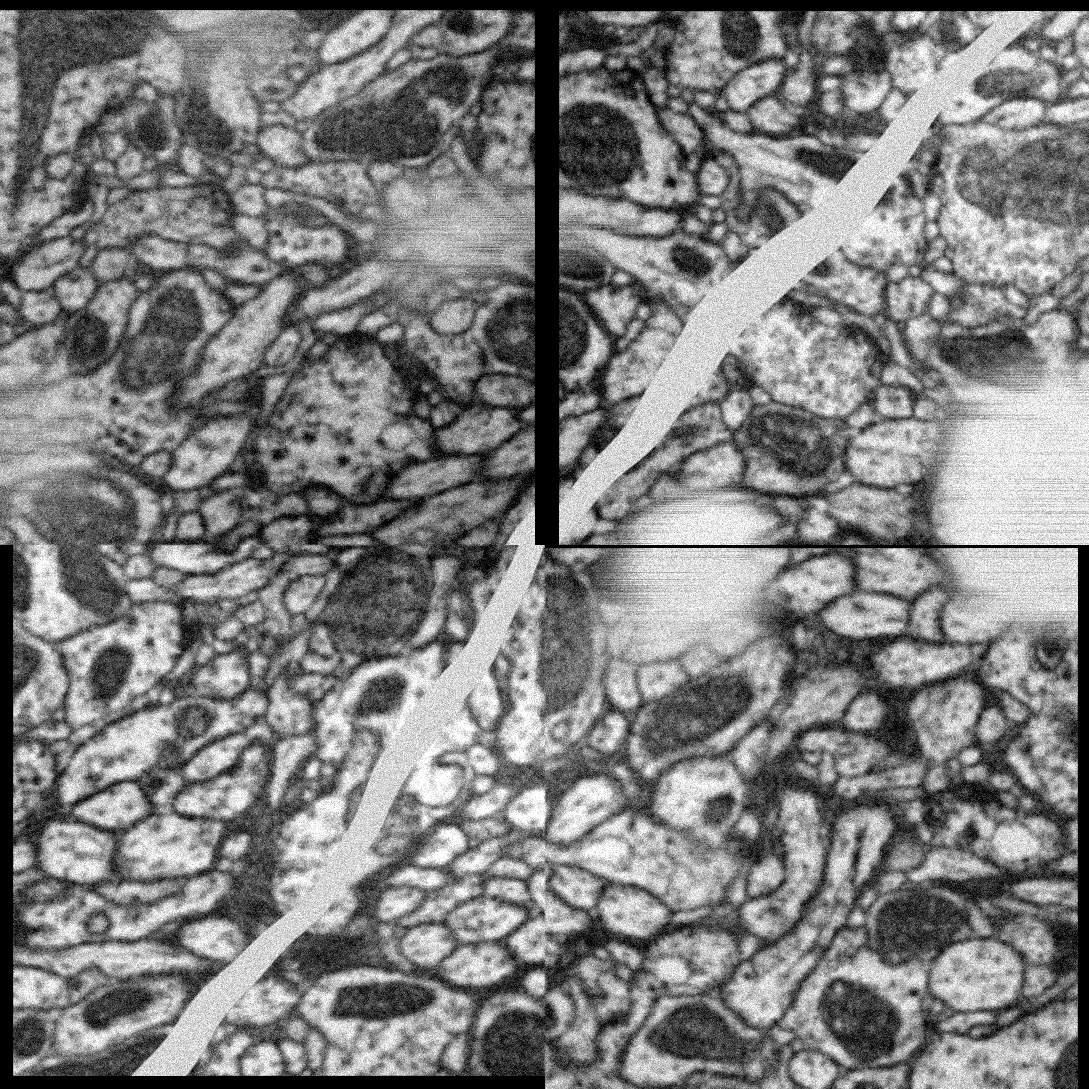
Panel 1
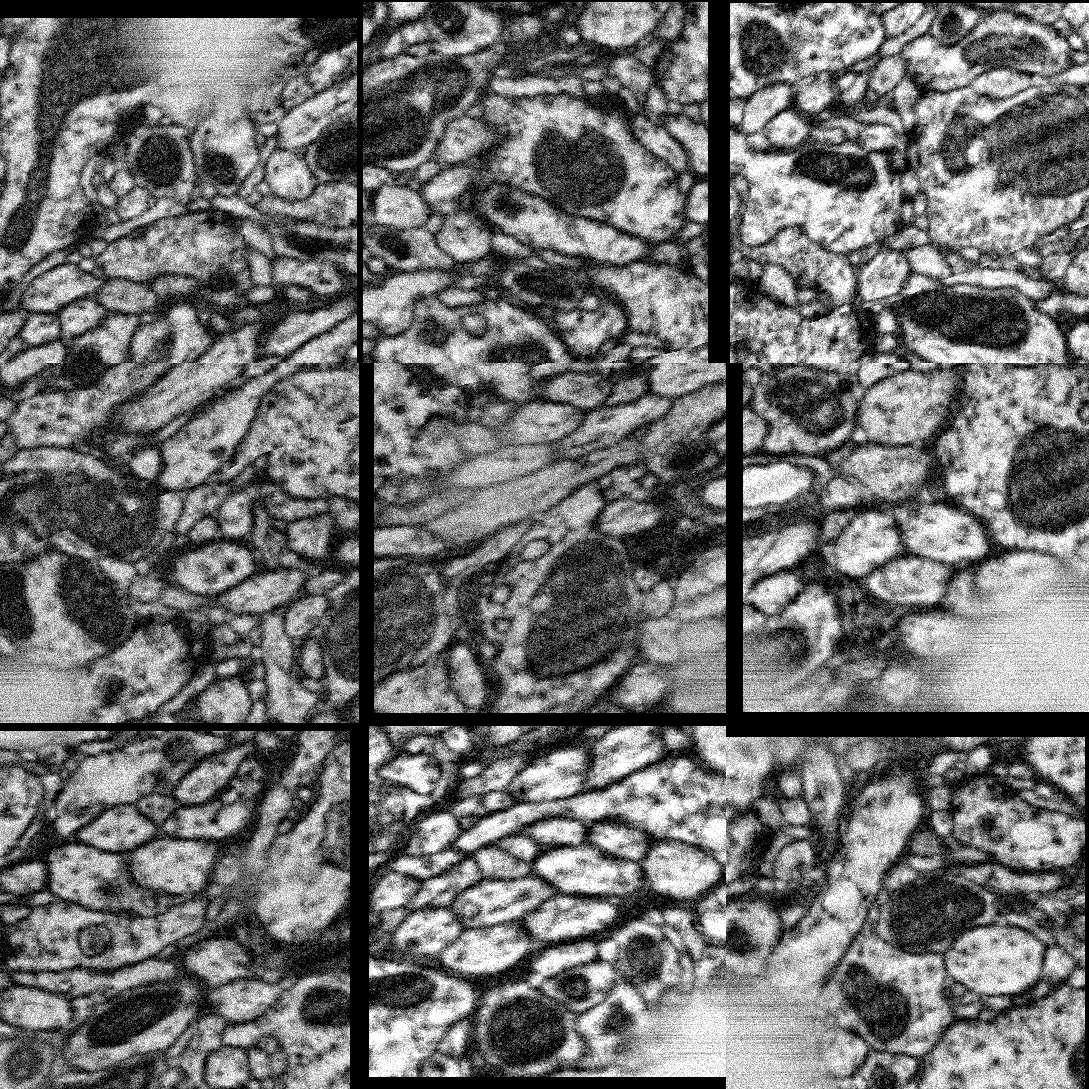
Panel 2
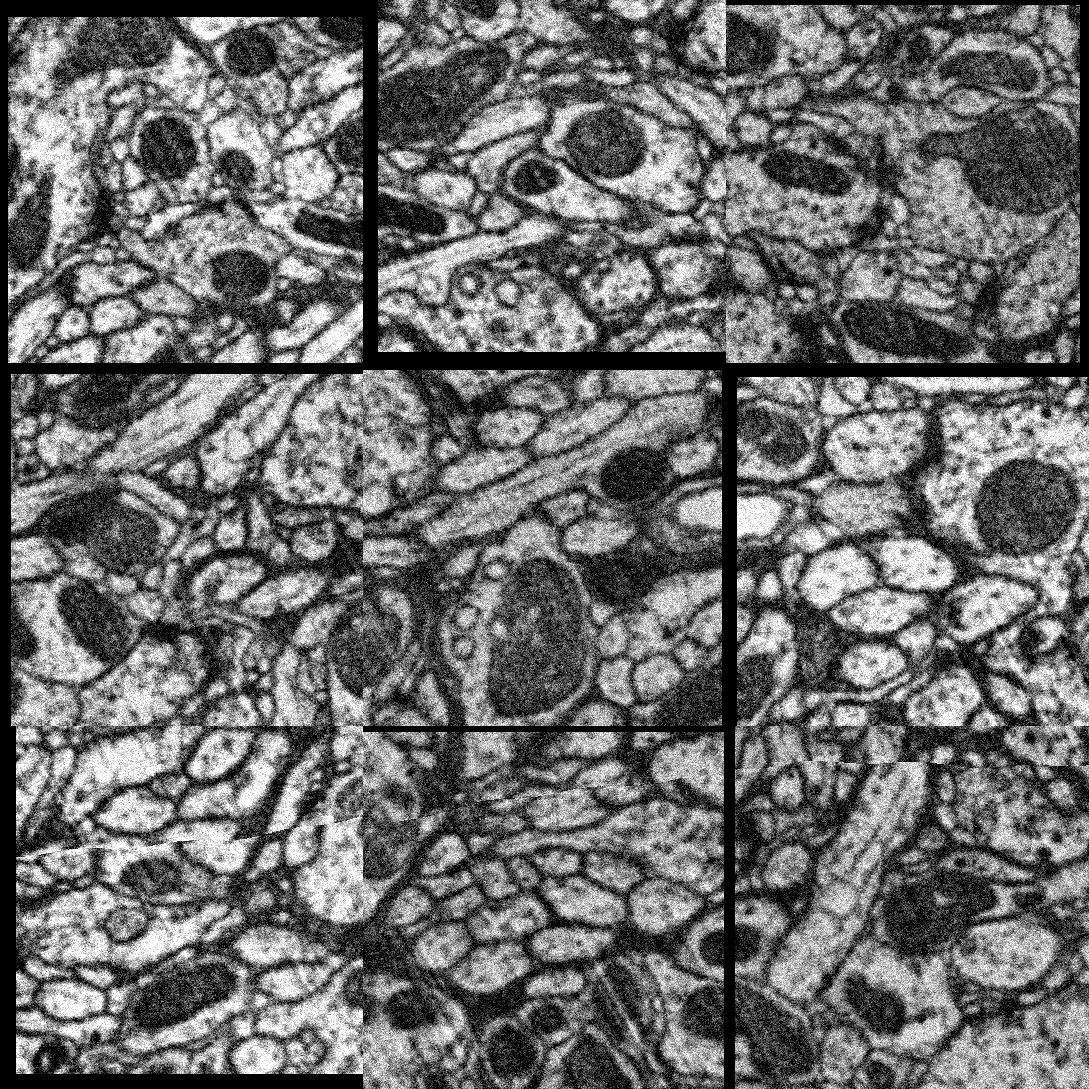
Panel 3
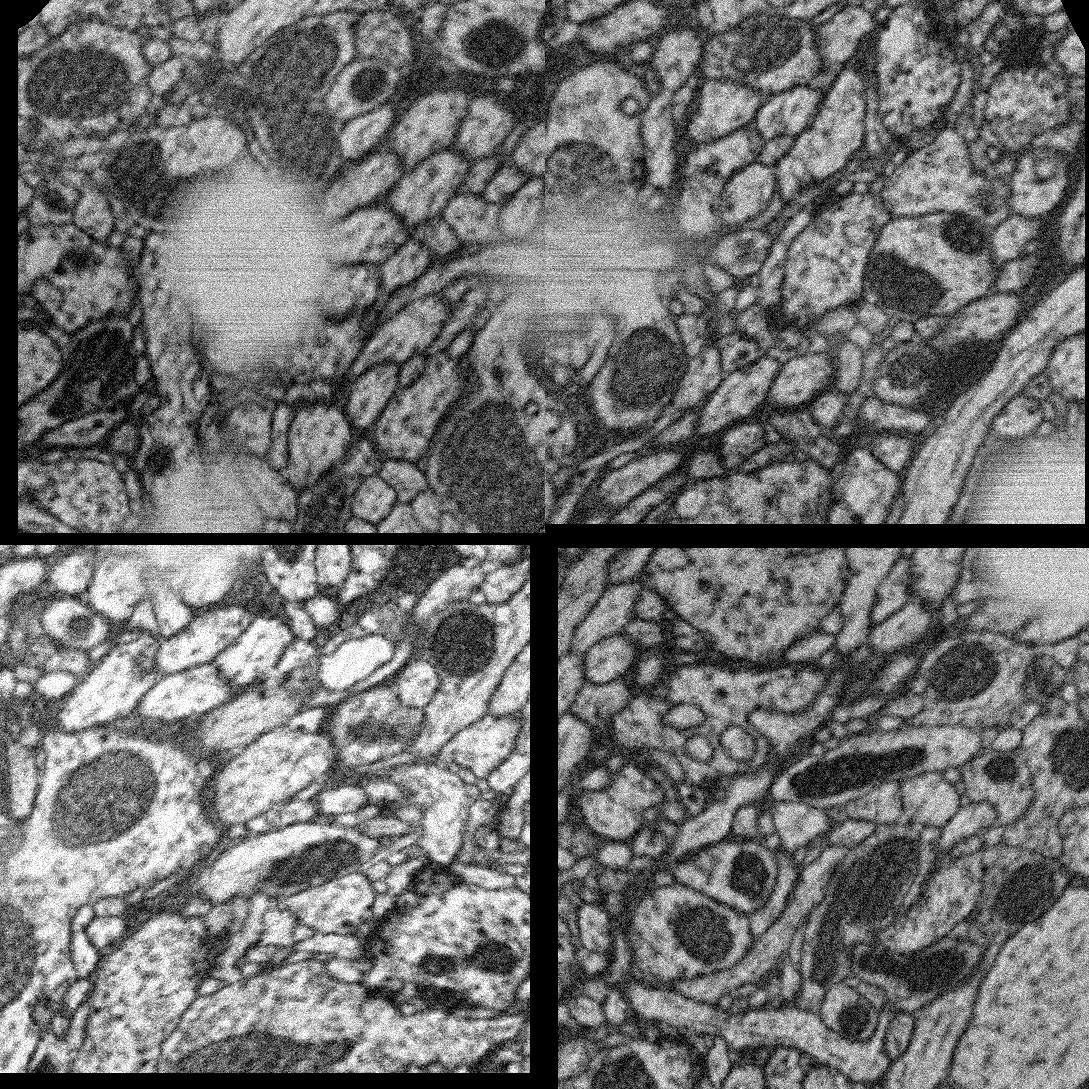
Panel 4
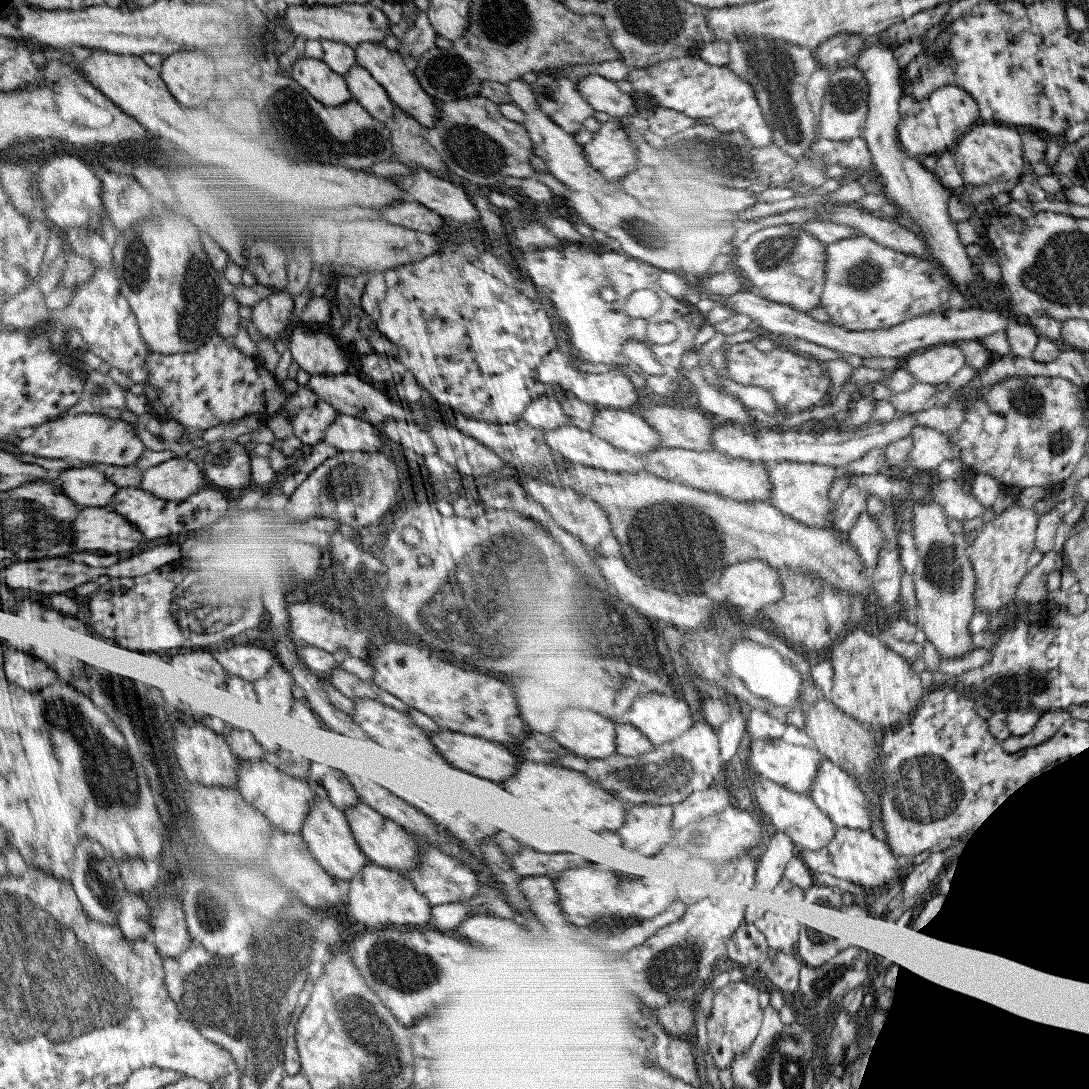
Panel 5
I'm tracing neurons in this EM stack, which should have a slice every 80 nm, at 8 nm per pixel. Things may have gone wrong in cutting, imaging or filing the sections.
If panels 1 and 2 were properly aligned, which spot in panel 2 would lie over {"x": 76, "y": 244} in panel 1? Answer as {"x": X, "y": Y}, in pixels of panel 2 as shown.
{"x": 77, "y": 271}

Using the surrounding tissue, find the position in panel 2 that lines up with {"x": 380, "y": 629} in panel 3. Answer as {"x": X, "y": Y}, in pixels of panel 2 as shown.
{"x": 408, "y": 611}

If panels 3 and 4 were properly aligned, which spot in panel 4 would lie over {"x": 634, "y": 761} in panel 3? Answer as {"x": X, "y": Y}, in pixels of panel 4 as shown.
{"x": 359, "y": 415}

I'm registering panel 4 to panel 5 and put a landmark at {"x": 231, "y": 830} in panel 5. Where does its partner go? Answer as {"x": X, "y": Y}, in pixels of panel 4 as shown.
{"x": 414, "y": 135}

